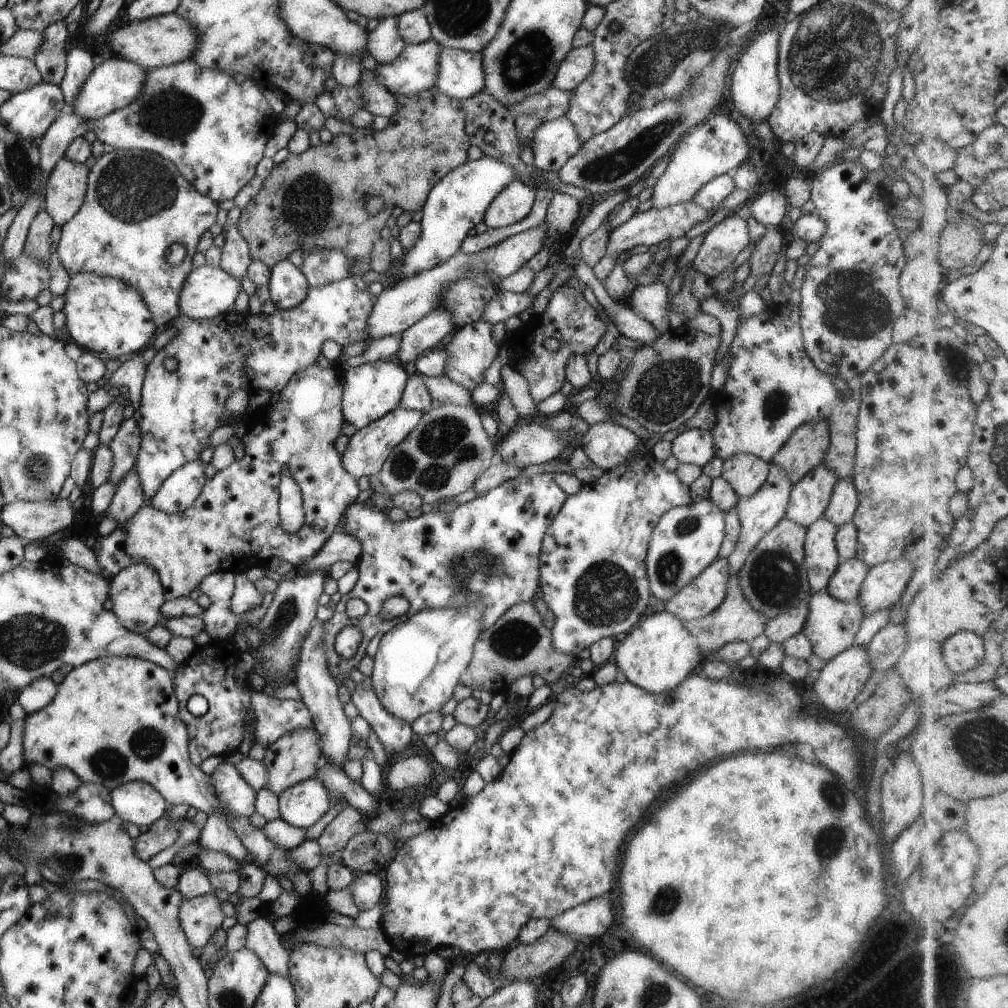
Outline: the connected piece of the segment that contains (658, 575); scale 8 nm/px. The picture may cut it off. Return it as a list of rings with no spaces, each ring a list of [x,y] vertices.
[[[709,498],[671,508],[662,515],[652,530],[646,555],[650,590],[655,598],[668,602],[719,557],[726,528],[724,518],[724,512]]]

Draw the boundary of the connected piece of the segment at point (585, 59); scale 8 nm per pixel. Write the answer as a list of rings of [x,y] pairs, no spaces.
[[[573,47],[564,57],[556,72],[553,87],[573,91],[594,70],[594,47]]]

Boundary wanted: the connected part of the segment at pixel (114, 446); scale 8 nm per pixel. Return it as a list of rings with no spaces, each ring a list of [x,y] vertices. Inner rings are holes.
[[[133,417],[123,420],[109,447],[114,456],[114,466],[108,480],[117,487],[118,482],[135,466],[140,450],[140,428]]]

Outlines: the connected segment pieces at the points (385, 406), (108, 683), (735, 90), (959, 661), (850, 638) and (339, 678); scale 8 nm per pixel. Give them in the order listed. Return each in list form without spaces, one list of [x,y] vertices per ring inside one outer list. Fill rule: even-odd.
[[[395,359],[367,362],[357,367],[349,367],[345,372],[342,390],[342,416],[348,424],[360,429],[376,419],[382,418],[393,408],[400,405],[410,368]]]
[[[105,654],[73,667],[58,685],[52,702],[32,715],[26,715],[22,740],[24,760],[26,766],[42,764],[51,771],[70,768],[81,781],[104,785],[108,790],[125,782],[142,780],[160,792],[168,805],[188,804],[210,816],[220,808],[220,802],[212,777],[190,760],[190,738],[178,712],[180,702],[176,698],[171,672],[166,668],[141,658]]]
[[[772,28],[766,32],[757,33],[756,37],[742,52],[736,62],[736,68],[730,82],[730,92],[736,110],[753,122],[761,123],[772,114],[779,99],[778,78],[778,46],[780,42],[780,28]]]
[[[958,632],[944,643],[944,660],[956,674],[978,668],[986,657],[986,638],[976,632]]]
[[[826,591],[811,593],[808,604],[808,618],[801,630],[812,643],[813,653],[820,656],[827,663],[834,656],[838,656],[854,642],[856,633],[862,624],[864,610],[858,601],[842,602],[830,596]]]
[[[552,473],[535,474],[532,477],[526,475],[506,480],[496,488],[489,490],[485,496],[478,496],[470,502],[459,505],[452,512],[440,512],[436,508],[428,513],[422,513],[418,518],[408,518],[404,521],[393,521],[388,516],[388,511],[380,508],[369,508],[364,502],[355,501],[346,510],[344,533],[355,536],[362,544],[362,554],[356,566],[359,570],[358,580],[352,590],[343,594],[337,603],[333,616],[324,622],[324,650],[330,674],[334,676],[338,686],[344,686],[344,681],[350,678],[353,670],[358,666],[364,656],[370,640],[377,634],[386,634],[394,626],[406,622],[414,614],[422,612],[424,608],[464,608],[472,602],[484,604],[482,614],[482,630],[488,630],[490,626],[515,604],[532,601],[539,586],[539,554],[542,540],[549,524],[564,504],[568,495],[554,482]],[[390,596],[404,596],[410,604],[410,610],[386,622],[380,616],[382,604]],[[350,599],[362,599],[367,604],[367,611],[360,618],[350,618],[346,613],[346,605]],[[344,626],[359,626],[363,634],[362,641],[354,656],[350,659],[336,653],[334,642],[338,633]]]

